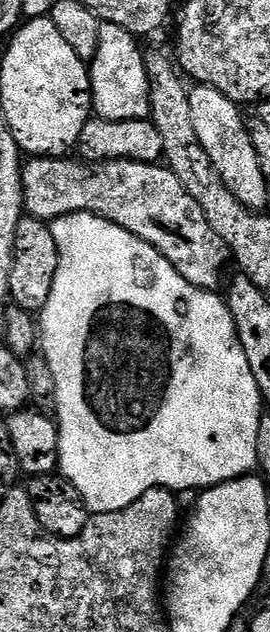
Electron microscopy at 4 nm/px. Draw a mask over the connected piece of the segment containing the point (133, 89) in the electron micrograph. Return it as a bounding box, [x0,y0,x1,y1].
[89,22,151,120]

